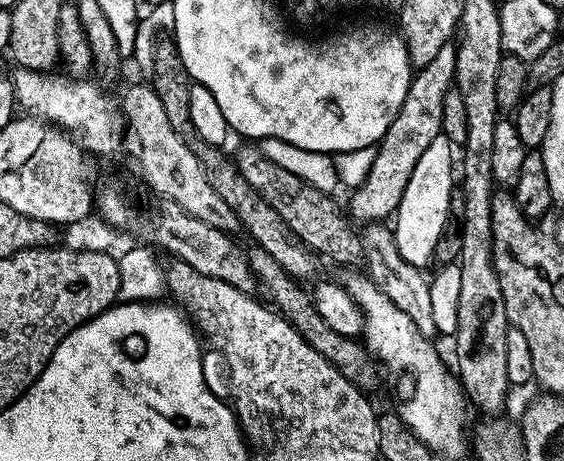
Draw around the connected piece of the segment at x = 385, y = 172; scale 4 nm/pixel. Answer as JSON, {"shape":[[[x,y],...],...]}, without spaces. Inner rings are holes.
{"shape":[[[448,45],[437,53],[437,57],[433,57],[433,61],[429,61],[429,65],[418,68],[412,74],[409,93],[405,93],[405,101],[401,101],[397,117],[393,117],[389,129],[385,129],[375,147],[368,176],[350,192],[349,215],[356,224],[387,221],[398,211],[401,197],[405,197],[405,185],[409,185],[409,177],[413,177],[417,160],[421,153],[425,153],[425,149],[429,149],[433,137],[441,133],[441,108],[445,102],[445,93],[454,84],[456,65],[455,47]]]}

